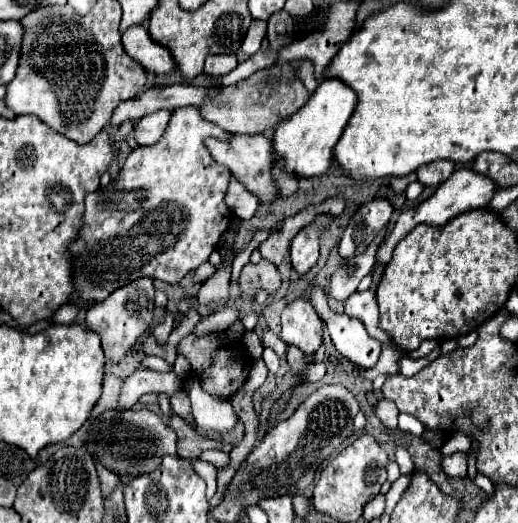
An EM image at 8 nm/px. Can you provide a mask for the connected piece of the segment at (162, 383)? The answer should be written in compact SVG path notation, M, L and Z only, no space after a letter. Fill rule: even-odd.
M139 369L125 379L119 407L133 407L133 403L137 403L145 393L173 397L177 391L181 391L179 383L181 381L175 373L155 373L153 369Z

